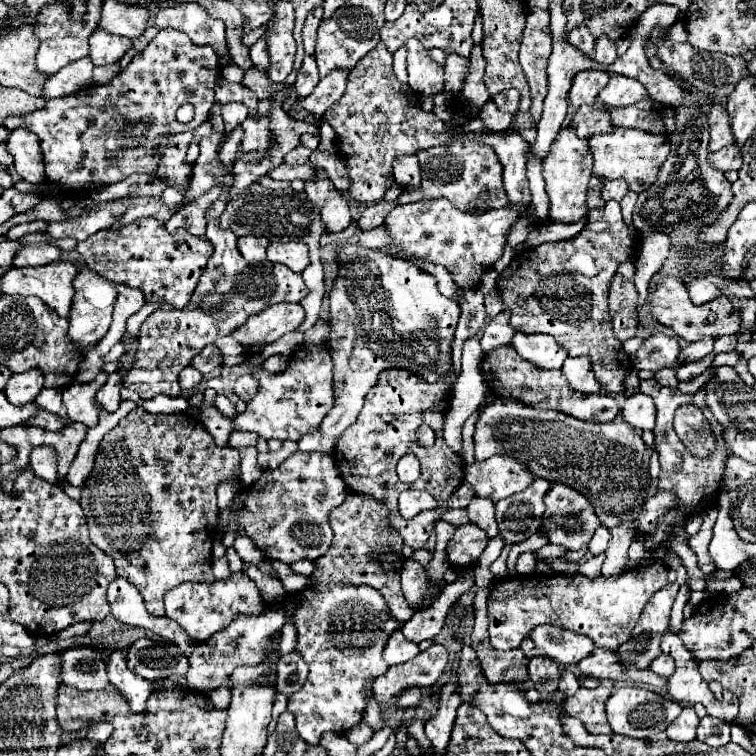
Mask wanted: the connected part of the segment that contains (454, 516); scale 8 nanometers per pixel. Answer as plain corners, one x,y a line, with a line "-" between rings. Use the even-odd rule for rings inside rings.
453,509
453,511
447,511
447,513
443,513
443,519
449,521
451,525
455,525
455,527
469,523
469,517
467,517
467,511
465,511
465,509

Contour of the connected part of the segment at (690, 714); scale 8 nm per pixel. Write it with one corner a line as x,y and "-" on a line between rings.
683,707
681,715
667,727
665,733
671,741
693,741
697,725
699,725
699,717
695,715
695,709

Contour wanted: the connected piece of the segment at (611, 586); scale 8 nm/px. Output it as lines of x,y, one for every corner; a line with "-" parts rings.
657,559
645,561
643,565
627,569
615,577
599,575
589,579
581,573
531,573
505,577
491,585
487,601
489,639
499,651
517,649
533,627
539,623
551,623
587,635
595,647
617,651
619,643
631,635
649,597
665,585
667,565

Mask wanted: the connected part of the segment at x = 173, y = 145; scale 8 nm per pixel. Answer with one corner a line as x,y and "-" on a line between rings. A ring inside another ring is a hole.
203,121
197,129
187,133
163,135
157,147
157,157
159,157
159,169
155,171
157,179
169,187
183,187
187,193
193,175
193,163
185,161
187,149
193,139
201,141
203,137
209,135
213,135
213,125
209,121

